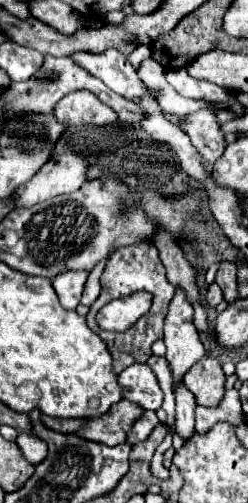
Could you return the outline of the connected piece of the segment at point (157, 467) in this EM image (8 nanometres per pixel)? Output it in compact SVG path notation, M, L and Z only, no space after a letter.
M168 435L168 437L162 441L162 445L157 447L156 453L154 453L154 457L152 457L150 470L153 475L164 476L165 479L169 478L169 469L164 467L164 453L166 453L170 447L172 447L172 437Z

